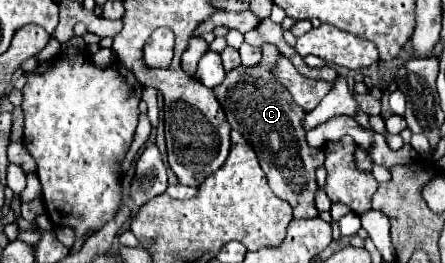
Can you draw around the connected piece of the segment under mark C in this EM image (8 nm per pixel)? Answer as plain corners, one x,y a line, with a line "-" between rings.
263,44
263,60
255,68
233,68
225,74
225,80
215,86
215,96
225,110
225,116
237,132
255,148
259,164
269,180
271,190
287,200
293,208
295,218
317,218
319,210
315,208
317,180
315,170
323,166
325,152
323,148
311,148
305,140
305,110
291,100
291,92
275,80
275,60
279,60
279,50
273,44

